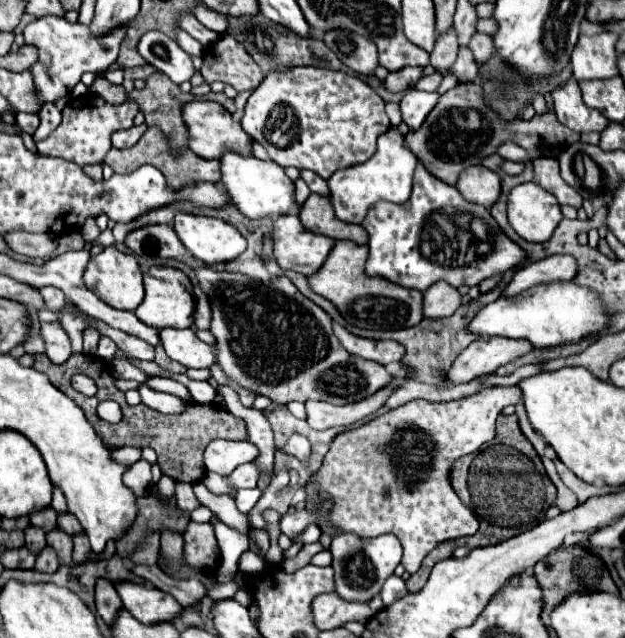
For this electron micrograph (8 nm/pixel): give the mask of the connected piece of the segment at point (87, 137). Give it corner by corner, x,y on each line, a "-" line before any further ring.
87,93
65,105
61,125
45,141
37,141
35,147
41,155
69,159
81,167
91,165
91,163
103,163
103,157
111,149
111,135
119,129
133,127
133,117
137,113
139,109
133,101
125,101
123,105
115,107
95,93

